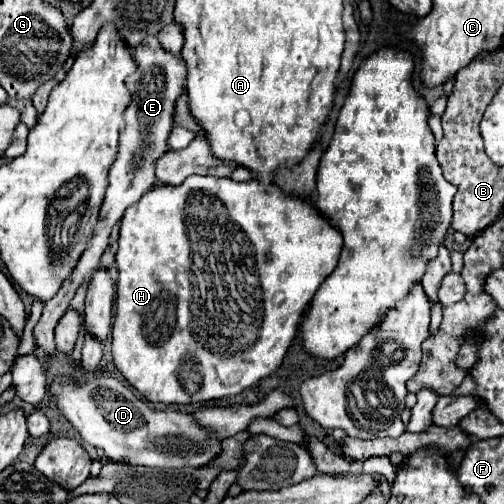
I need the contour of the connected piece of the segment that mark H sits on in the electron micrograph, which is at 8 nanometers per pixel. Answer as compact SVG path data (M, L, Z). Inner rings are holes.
M188 176L180 186L156 186L148 190L140 202L136 202L128 212L124 212L120 222L118 252L116 252L116 306L112 324L112 362L116 370L138 390L148 402L160 404L198 404L236 396L258 380L270 376L284 360L296 332L304 310L308 308L312 296L320 284L334 272L338 256L342 250L342 236L336 228L328 226L326 220L312 204L280 194L278 186L260 190L256 180L234 182L230 178L214 176Z

